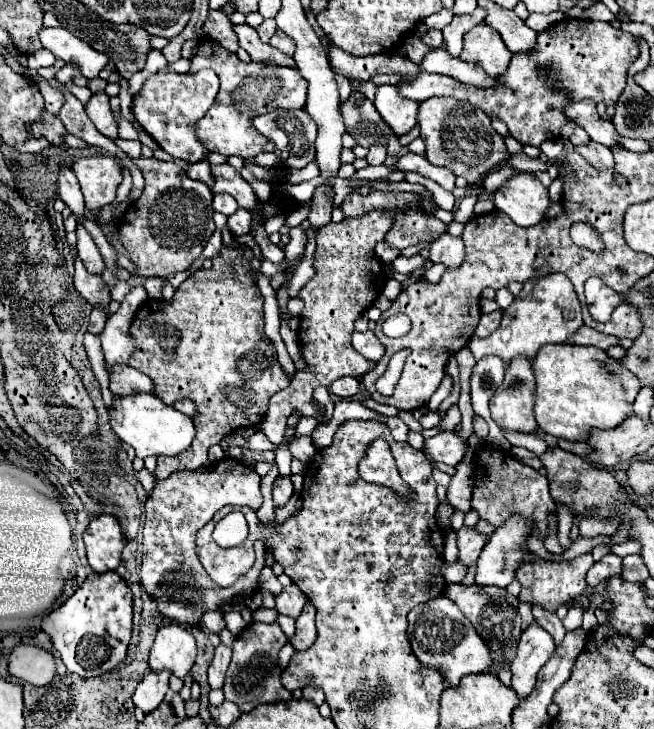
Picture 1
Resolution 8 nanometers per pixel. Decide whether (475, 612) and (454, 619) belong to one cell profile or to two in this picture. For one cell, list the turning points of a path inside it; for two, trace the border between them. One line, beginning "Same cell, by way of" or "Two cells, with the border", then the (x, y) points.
Two cells, with the border (444, 593), (460, 608), (464, 616), (470, 620), (476, 632), (480, 633), (480, 636), (484, 639), (491, 652), (493, 665)

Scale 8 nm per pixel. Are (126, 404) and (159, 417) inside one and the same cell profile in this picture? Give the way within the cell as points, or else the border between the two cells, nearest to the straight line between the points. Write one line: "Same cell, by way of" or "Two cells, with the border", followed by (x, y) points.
Same cell, by way of (143, 416)

